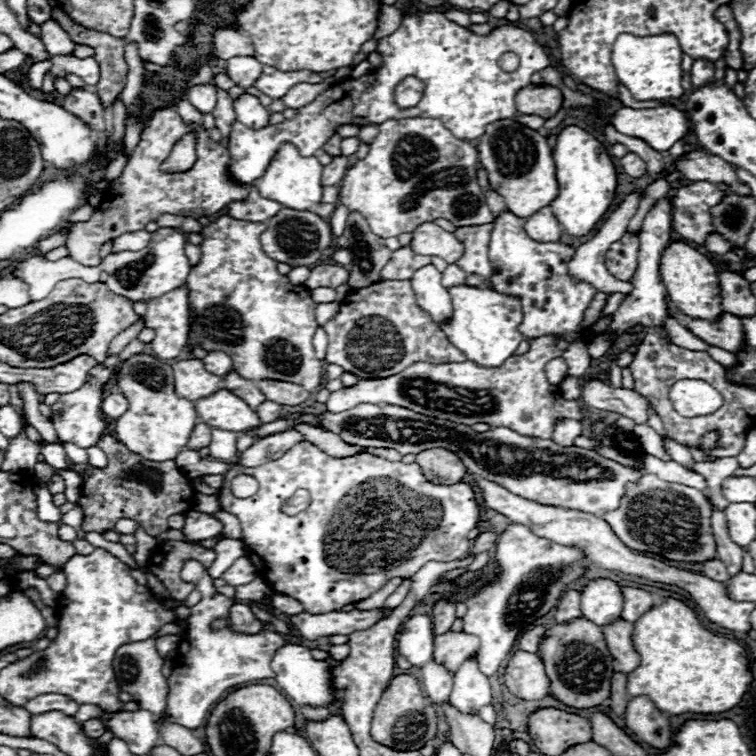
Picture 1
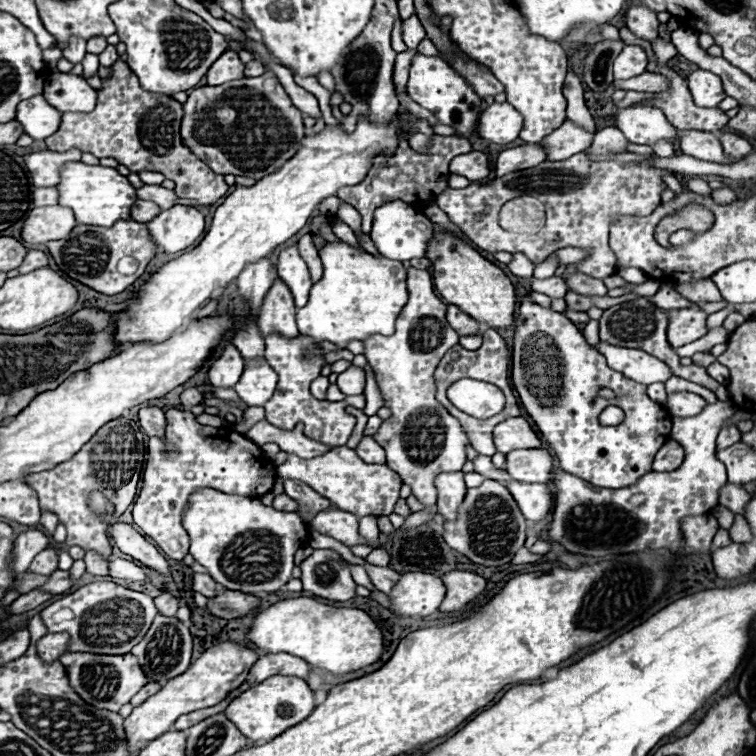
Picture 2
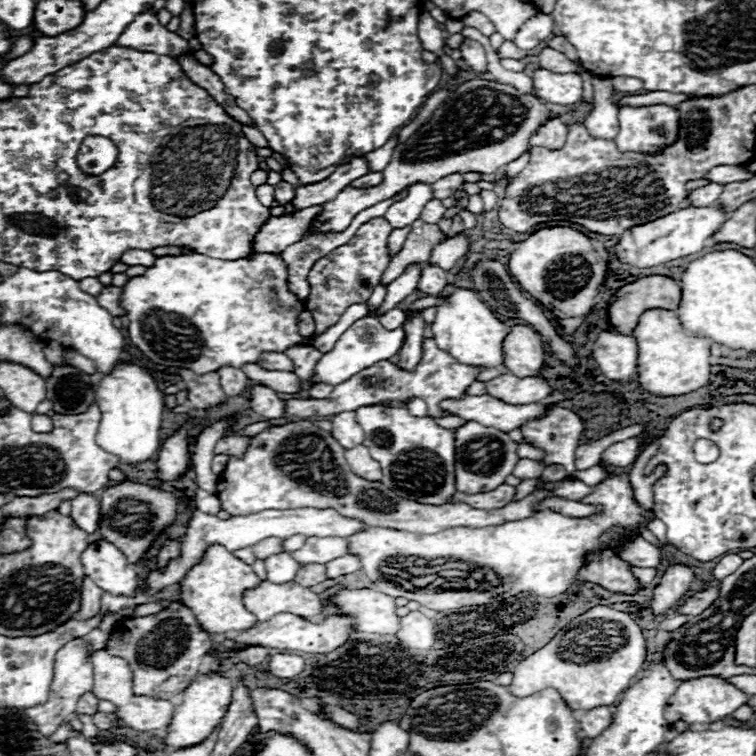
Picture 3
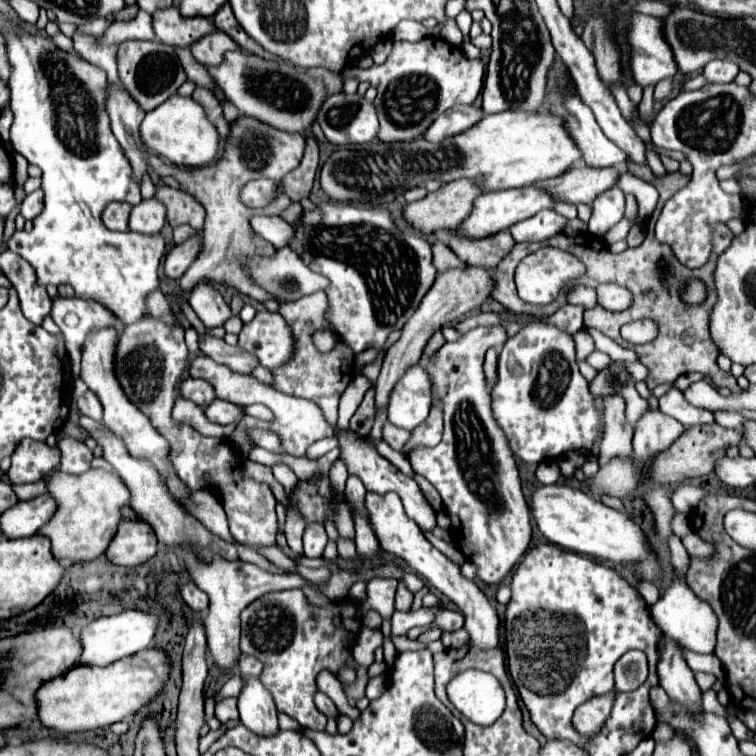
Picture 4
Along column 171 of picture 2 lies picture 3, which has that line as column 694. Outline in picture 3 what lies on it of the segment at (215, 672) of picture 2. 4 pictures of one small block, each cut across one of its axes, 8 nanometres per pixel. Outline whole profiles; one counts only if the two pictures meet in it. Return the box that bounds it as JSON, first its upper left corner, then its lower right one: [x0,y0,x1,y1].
[666,676,750,726]

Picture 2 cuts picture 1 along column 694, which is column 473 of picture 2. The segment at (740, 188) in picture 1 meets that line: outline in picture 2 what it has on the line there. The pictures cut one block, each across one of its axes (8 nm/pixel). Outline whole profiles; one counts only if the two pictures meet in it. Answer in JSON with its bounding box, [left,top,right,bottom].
[450,150,490,182]

